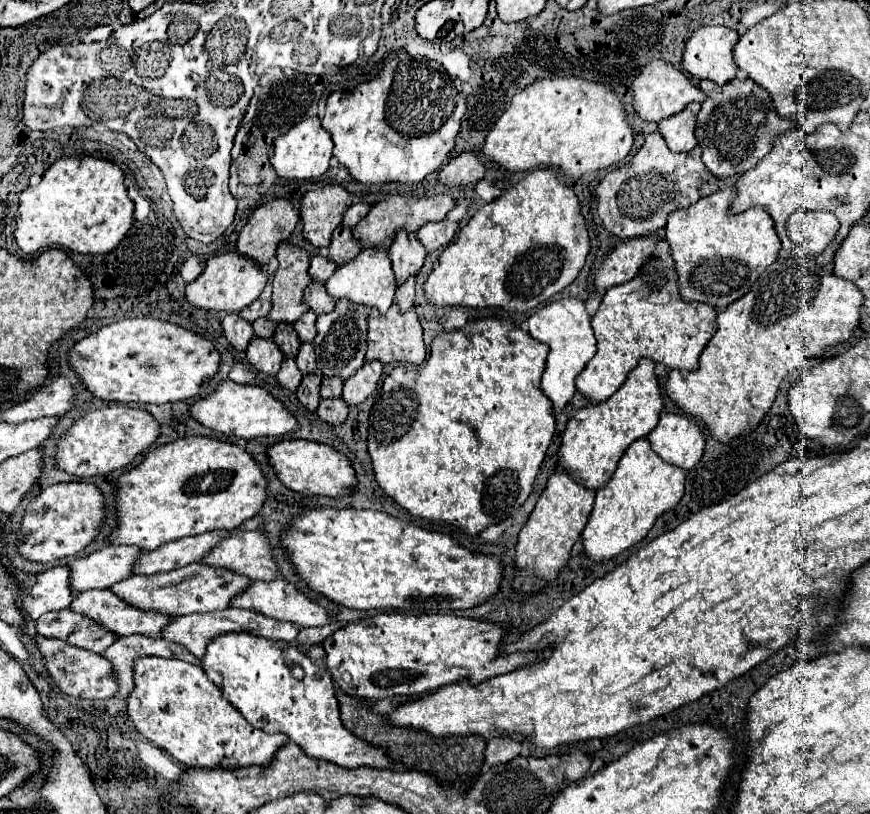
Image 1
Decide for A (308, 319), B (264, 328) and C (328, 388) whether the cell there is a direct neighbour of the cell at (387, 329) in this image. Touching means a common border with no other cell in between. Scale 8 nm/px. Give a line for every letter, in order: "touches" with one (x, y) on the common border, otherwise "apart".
A: apart
B: apart
C: apart

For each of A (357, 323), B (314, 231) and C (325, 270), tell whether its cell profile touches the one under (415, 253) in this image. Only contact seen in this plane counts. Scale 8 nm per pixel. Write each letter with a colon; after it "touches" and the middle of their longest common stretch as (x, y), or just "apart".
A: apart
B: apart
C: apart

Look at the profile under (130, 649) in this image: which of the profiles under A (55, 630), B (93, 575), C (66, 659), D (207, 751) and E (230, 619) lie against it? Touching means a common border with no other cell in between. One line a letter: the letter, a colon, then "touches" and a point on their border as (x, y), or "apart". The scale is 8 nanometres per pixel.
A: touches (110, 644)
B: apart
C: touches (115, 670)
D: touches (160, 657)
E: touches (183, 646)

